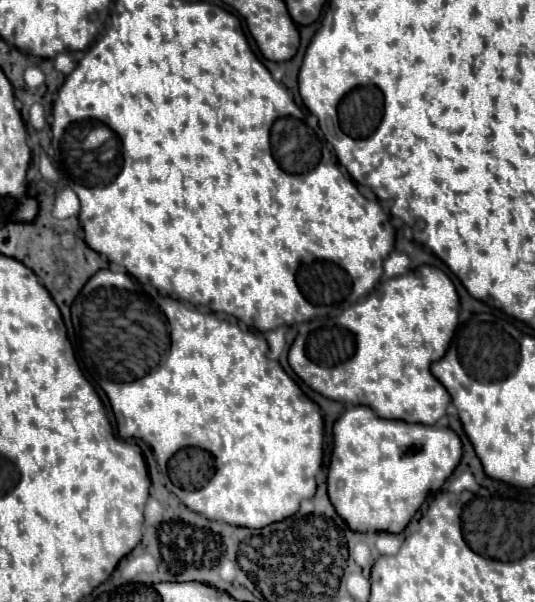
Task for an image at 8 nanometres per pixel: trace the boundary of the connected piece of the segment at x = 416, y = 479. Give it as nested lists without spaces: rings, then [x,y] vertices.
[[[368,406],[348,408],[334,424],[328,496],[354,532],[402,532],[420,504],[440,490],[462,458],[462,440],[446,426],[408,424],[376,416]]]

